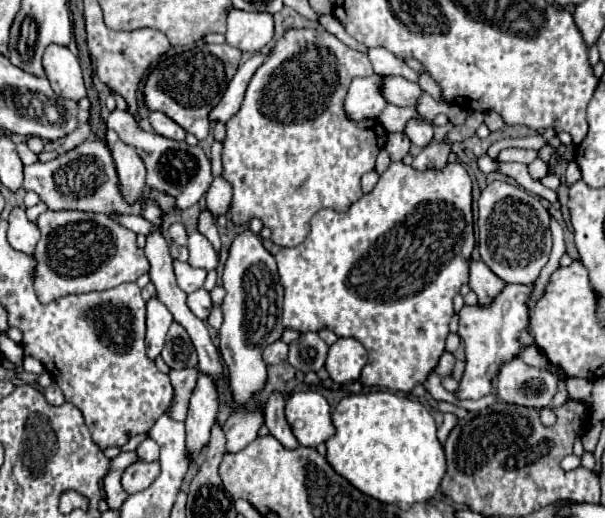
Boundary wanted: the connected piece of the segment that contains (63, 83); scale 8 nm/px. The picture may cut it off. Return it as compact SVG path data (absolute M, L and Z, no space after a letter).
M49 46L49 50L45 50L43 66L47 72L47 80L51 82L51 88L57 96L73 102L79 102L87 96L79 58L69 52L69 48Z

